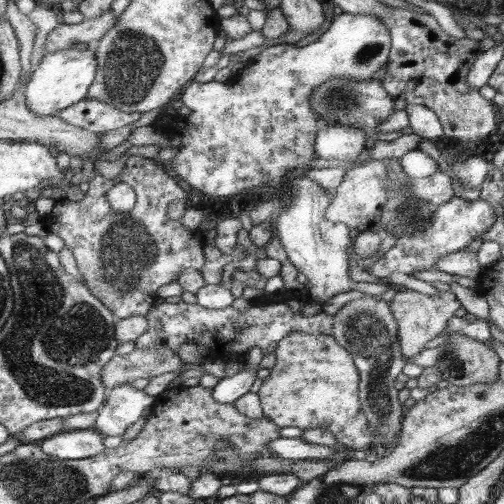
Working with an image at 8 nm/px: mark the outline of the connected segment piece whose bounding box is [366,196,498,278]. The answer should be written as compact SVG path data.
M454 196L450 202L436 207L430 216L430 226L424 232L398 238L396 244L381 254L377 262L366 272L374 277L390 278L394 271L410 275L414 271L431 270L436 259L450 253L464 252L475 238L489 230L496 218L496 207L484 199L469 201Z

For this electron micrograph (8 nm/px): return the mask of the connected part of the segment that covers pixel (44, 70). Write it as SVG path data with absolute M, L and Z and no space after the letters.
M92 46L86 50L68 48L62 52L43 54L36 58L31 76L24 86L27 107L38 116L56 115L58 111L87 98L96 74L98 62Z

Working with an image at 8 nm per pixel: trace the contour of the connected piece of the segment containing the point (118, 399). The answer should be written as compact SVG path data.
M124 383L116 385L106 393L108 403L100 407L98 410L98 417L96 418L94 429L104 436L122 435L134 422L138 422L142 418L144 410L153 405L155 397L144 393L144 389L136 389L131 383Z

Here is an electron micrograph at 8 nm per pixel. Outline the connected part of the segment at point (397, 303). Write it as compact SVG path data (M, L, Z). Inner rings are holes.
M404 289L395 293L391 302L391 310L399 324L399 342L404 354L404 360L412 357L424 348L436 336L441 336L447 327L447 322L456 310L462 308L462 303L452 291L437 291L434 295L422 294L416 290Z

